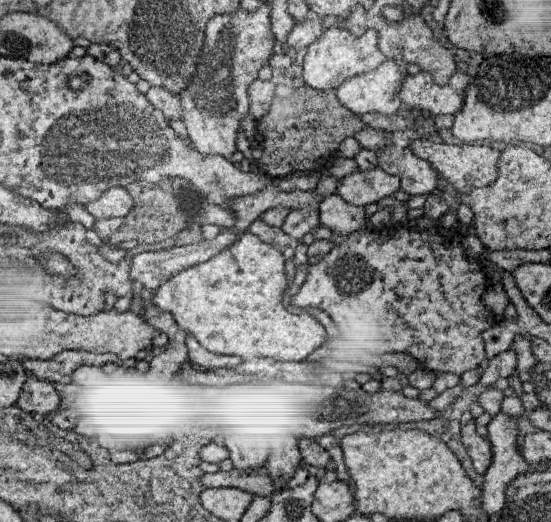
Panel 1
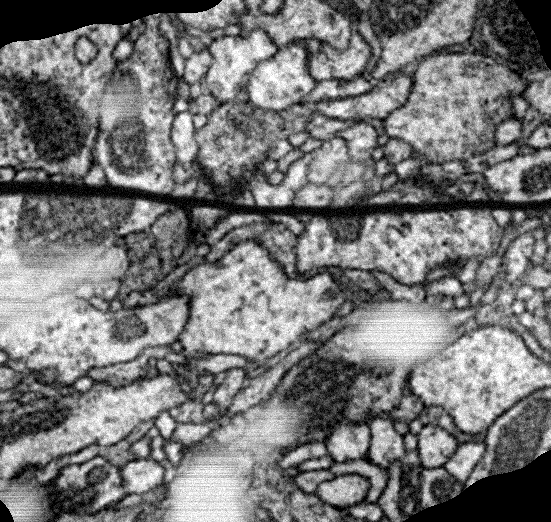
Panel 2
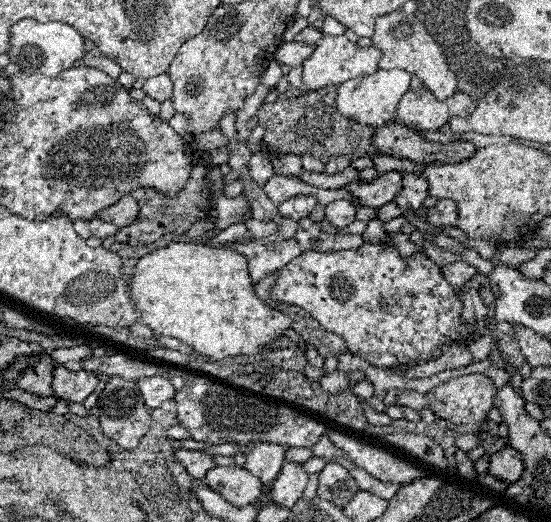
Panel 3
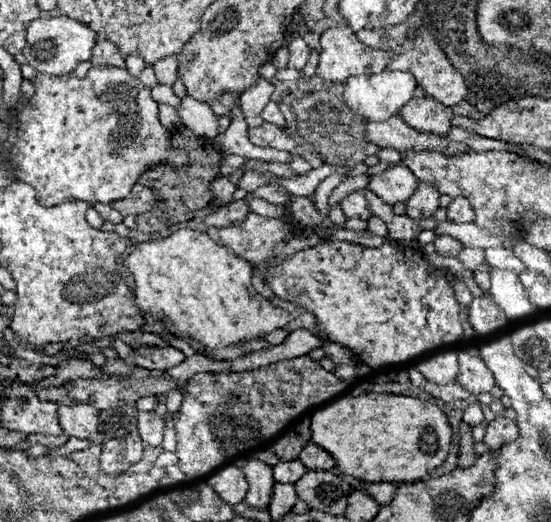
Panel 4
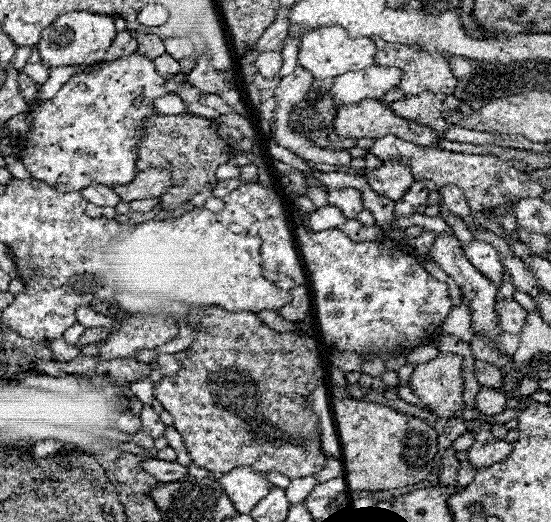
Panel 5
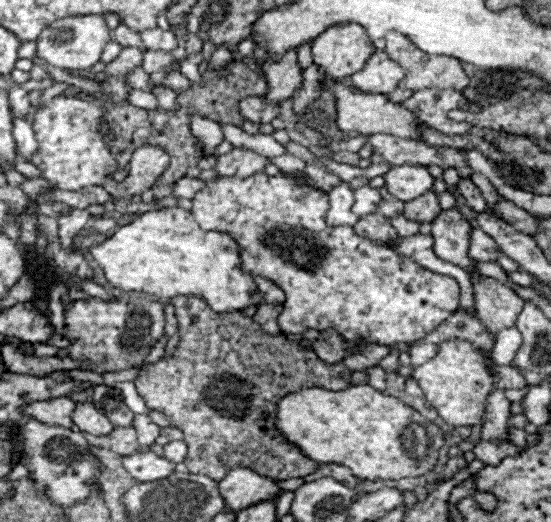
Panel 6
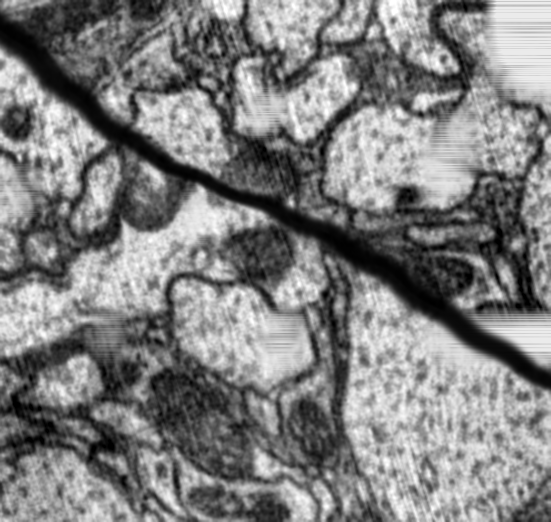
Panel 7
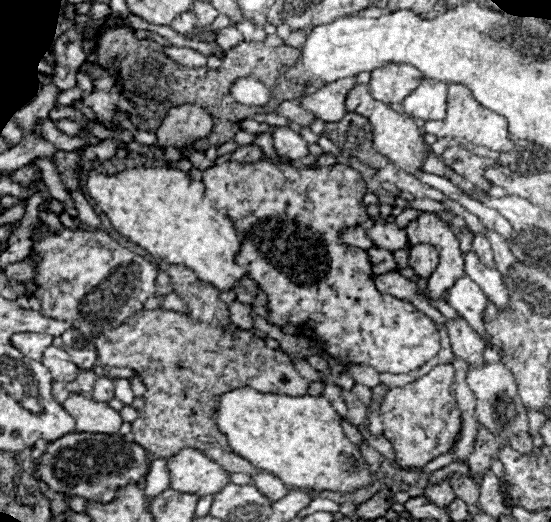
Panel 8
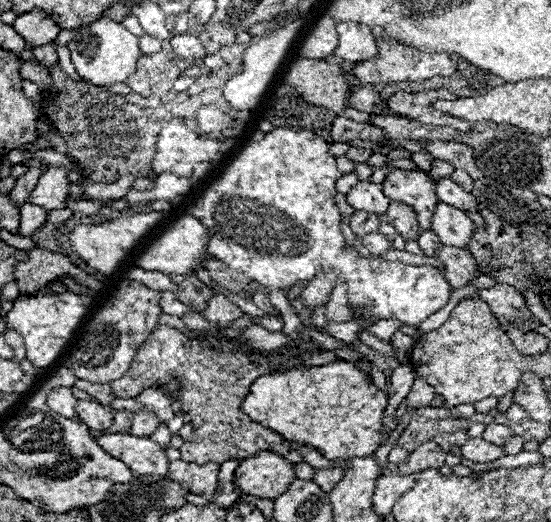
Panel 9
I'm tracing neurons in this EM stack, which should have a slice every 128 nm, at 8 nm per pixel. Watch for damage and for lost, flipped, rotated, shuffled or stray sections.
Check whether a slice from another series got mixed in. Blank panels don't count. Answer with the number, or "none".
7

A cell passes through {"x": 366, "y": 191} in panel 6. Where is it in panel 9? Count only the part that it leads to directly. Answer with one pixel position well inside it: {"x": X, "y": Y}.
{"x": 369, "y": 197}

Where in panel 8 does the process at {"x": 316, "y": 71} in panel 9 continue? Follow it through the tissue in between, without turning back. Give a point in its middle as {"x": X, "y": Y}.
{"x": 396, "y": 136}

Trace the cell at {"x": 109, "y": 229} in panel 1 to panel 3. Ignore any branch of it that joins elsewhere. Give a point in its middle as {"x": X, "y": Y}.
{"x": 100, "y": 230}

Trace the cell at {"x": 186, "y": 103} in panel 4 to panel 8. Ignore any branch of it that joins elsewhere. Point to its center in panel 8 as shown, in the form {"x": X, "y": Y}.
{"x": 250, "y": 154}

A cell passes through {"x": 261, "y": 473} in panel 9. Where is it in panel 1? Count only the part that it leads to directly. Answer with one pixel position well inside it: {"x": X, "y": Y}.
{"x": 228, "y": 503}

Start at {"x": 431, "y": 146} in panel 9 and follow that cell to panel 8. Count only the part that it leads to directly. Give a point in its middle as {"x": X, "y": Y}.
{"x": 504, "y": 260}

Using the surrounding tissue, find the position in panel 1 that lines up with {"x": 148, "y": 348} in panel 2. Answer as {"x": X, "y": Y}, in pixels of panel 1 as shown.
{"x": 117, "y": 289}

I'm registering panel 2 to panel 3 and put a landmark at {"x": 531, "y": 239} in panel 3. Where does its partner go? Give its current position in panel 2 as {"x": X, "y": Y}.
{"x": 491, "y": 130}

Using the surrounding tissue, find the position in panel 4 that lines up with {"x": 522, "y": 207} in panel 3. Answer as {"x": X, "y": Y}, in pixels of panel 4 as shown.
{"x": 529, "y": 213}

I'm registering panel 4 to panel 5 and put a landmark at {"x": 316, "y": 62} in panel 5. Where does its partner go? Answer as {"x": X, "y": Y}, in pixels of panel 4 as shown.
{"x": 331, "y": 63}

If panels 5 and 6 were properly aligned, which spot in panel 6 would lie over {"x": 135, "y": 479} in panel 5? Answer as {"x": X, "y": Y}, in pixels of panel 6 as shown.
{"x": 127, "y": 481}

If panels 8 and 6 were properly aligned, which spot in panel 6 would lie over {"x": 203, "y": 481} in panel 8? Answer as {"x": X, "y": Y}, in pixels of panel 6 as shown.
{"x": 271, "y": 493}

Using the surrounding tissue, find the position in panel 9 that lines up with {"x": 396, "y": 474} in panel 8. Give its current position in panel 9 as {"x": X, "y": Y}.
{"x": 445, "y": 422}

